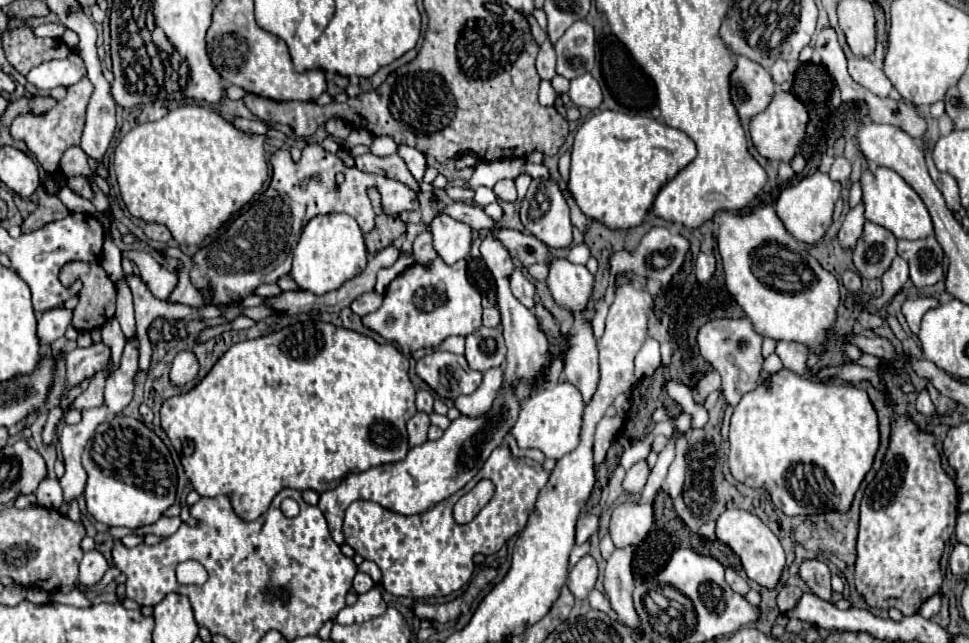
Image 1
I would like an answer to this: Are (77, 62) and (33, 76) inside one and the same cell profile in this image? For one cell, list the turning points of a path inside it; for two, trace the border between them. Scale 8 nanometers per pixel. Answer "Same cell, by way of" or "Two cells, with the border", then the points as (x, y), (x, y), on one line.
Same cell, by way of (59, 70)

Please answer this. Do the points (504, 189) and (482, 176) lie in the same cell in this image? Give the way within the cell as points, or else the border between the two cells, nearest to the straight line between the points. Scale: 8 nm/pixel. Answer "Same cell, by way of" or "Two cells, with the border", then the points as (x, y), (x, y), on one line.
Two cells, with the border (493, 188), (496, 185), (496, 182), (499, 182), (500, 180), (514, 180)

